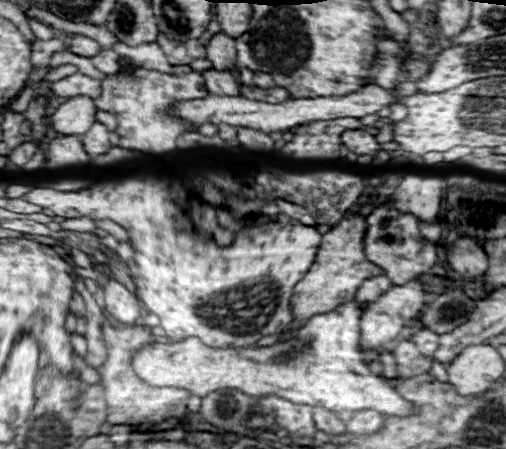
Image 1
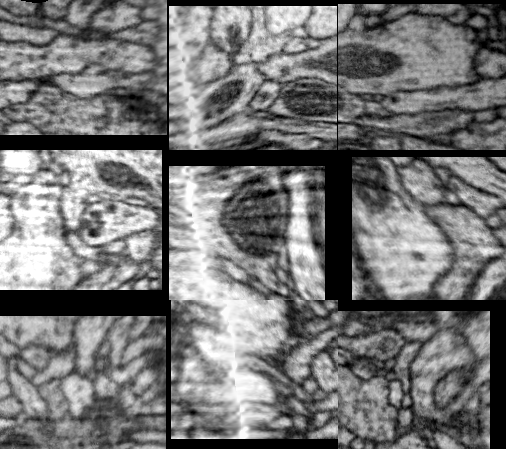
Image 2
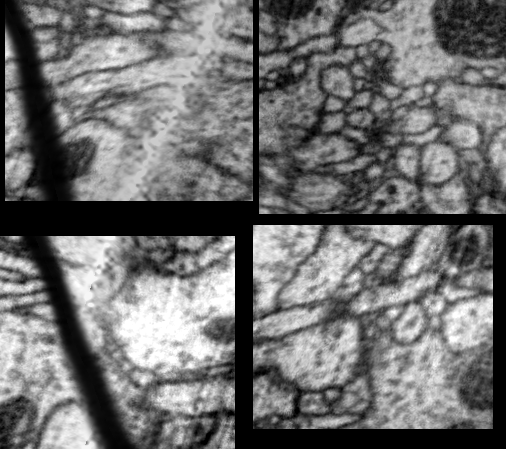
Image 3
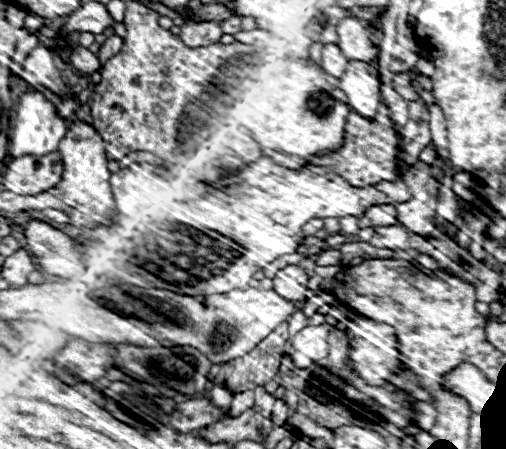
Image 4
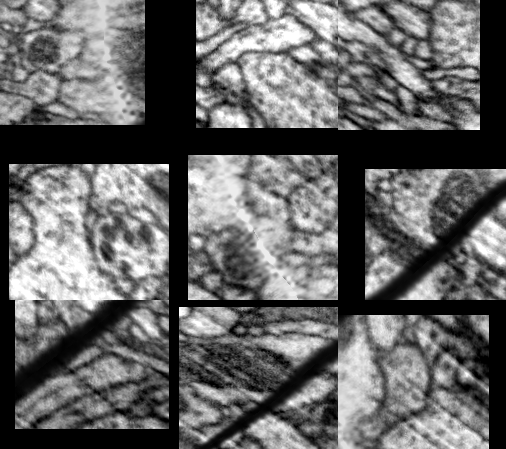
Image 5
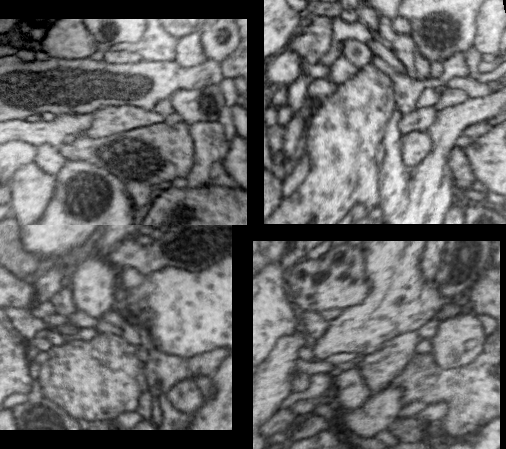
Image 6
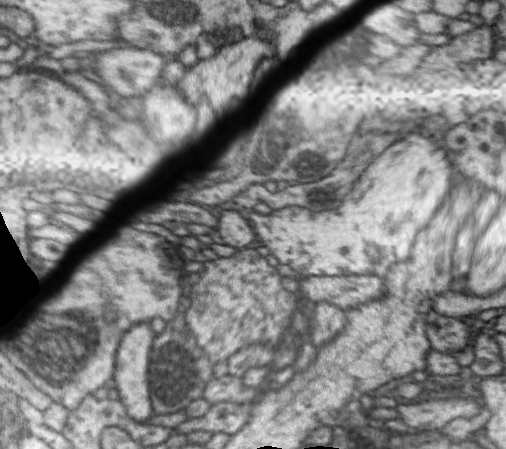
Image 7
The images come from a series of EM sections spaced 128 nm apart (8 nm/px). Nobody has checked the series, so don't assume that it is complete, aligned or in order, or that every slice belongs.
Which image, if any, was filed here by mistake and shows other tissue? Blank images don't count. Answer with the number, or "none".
none

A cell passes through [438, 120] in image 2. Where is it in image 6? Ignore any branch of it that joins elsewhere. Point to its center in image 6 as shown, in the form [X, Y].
[151, 154]

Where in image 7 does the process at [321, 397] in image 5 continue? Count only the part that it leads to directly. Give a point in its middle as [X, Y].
[236, 67]

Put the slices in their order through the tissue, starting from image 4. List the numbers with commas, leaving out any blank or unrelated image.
4, 1, 3, 7, 6, 5, 2

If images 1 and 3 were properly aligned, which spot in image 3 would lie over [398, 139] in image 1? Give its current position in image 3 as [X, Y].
[386, 75]

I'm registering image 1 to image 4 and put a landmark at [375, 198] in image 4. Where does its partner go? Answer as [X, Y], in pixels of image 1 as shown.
[46, 194]

